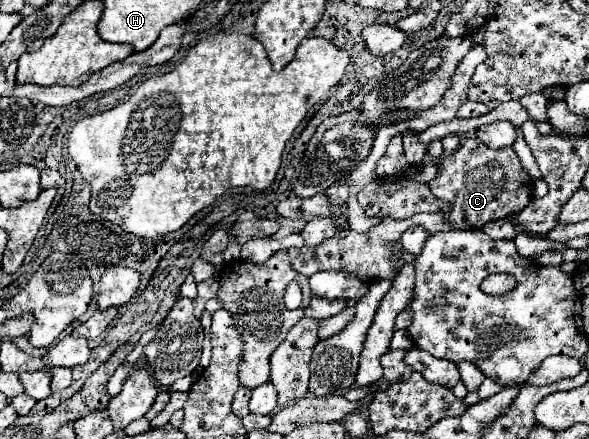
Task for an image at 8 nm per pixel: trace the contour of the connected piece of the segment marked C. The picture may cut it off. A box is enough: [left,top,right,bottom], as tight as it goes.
[429,138,533,230]

